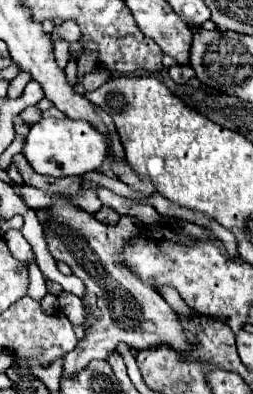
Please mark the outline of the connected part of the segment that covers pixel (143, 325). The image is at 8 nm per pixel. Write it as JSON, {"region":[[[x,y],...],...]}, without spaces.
{"region":[[[55,196],[51,220],[45,228],[49,252],[55,260],[69,264],[73,274],[83,280],[85,294],[81,300],[85,310],[89,310],[83,326],[85,338],[79,340],[75,350],[65,356],[65,374],[79,372],[89,360],[107,358],[111,352],[115,352],[115,344],[119,342],[125,342],[135,350],[167,344],[179,352],[187,352],[189,344],[183,340],[183,328],[177,320],[177,314],[161,298],[161,294],[135,276],[119,256],[123,252],[123,242],[143,234],[143,230],[143,224],[133,216],[121,216],[115,226],[105,226],[103,222],[95,220],[93,214],[75,208],[63,196]]]}

